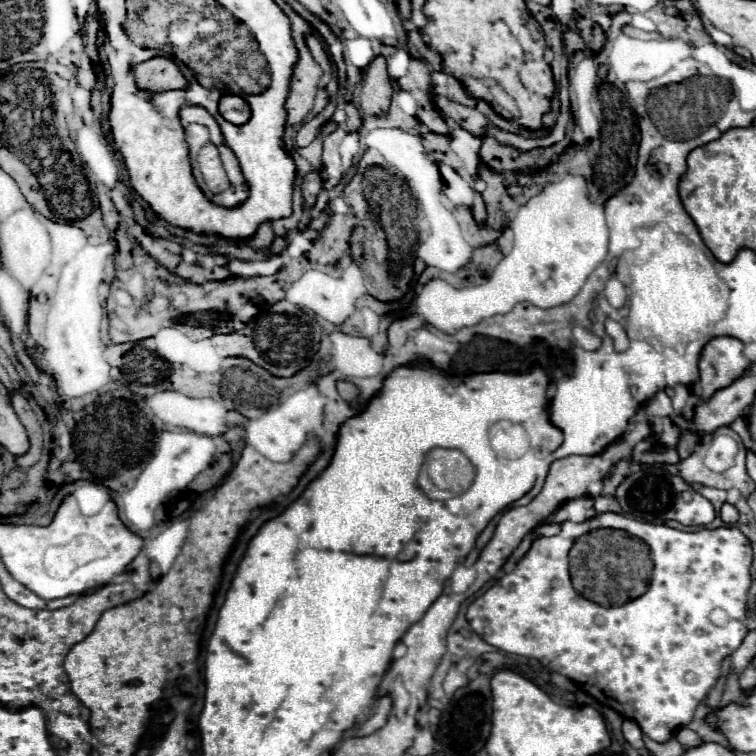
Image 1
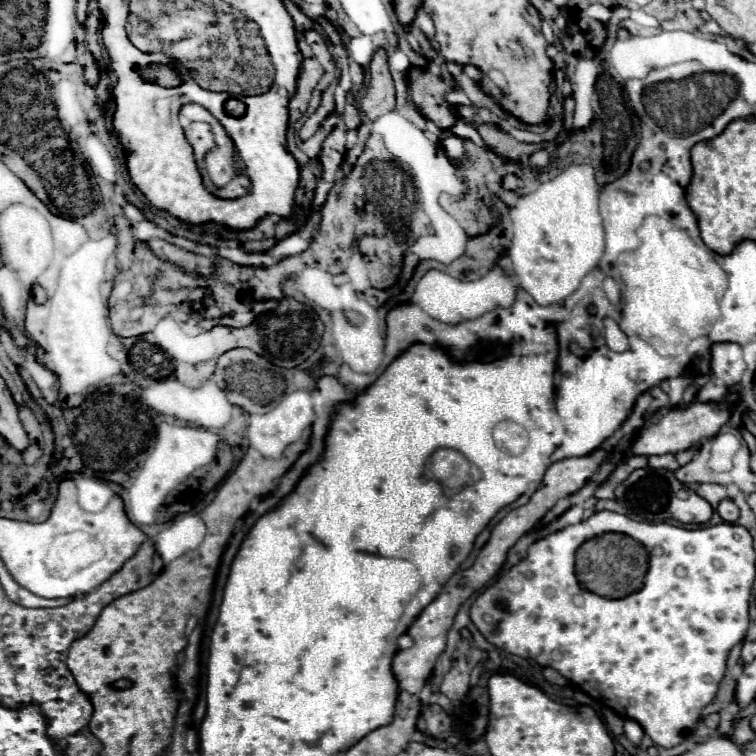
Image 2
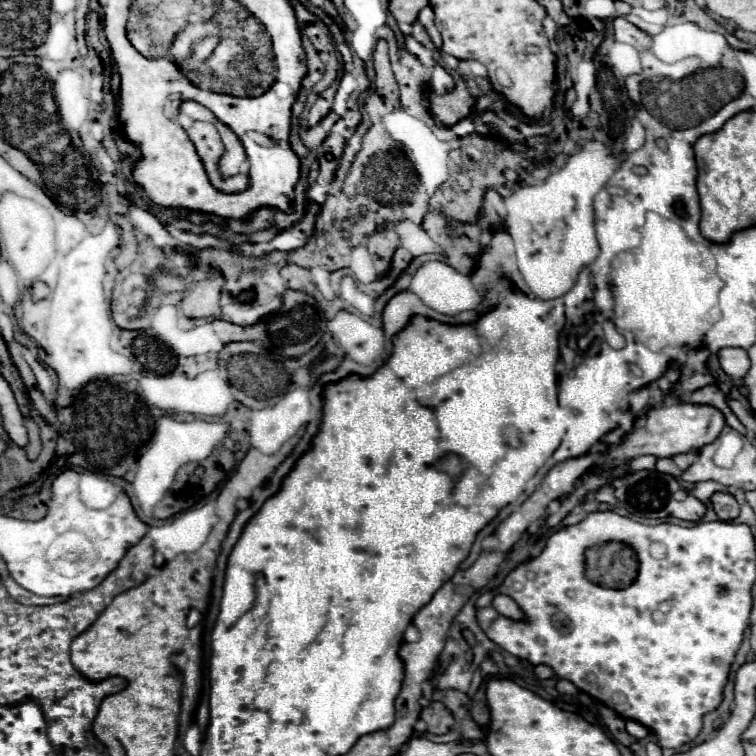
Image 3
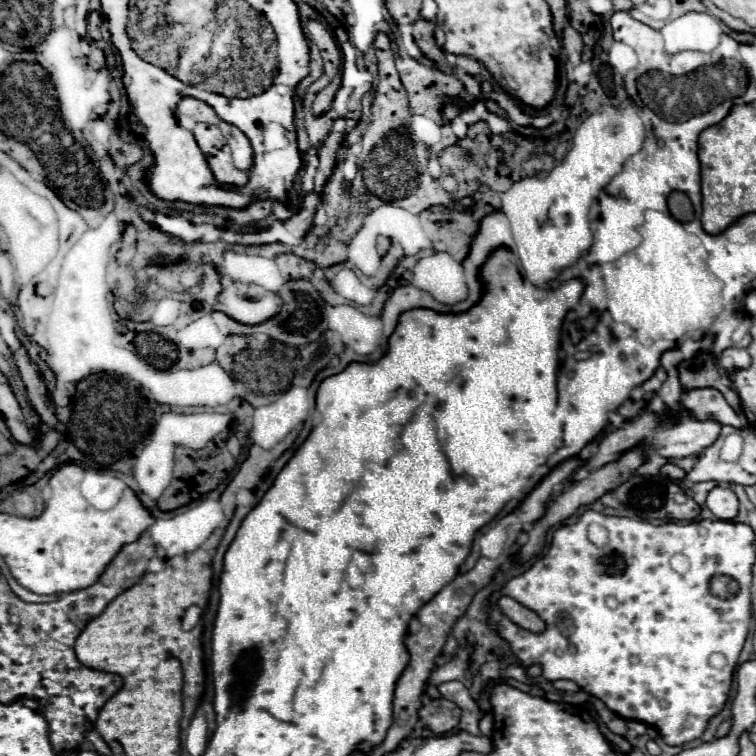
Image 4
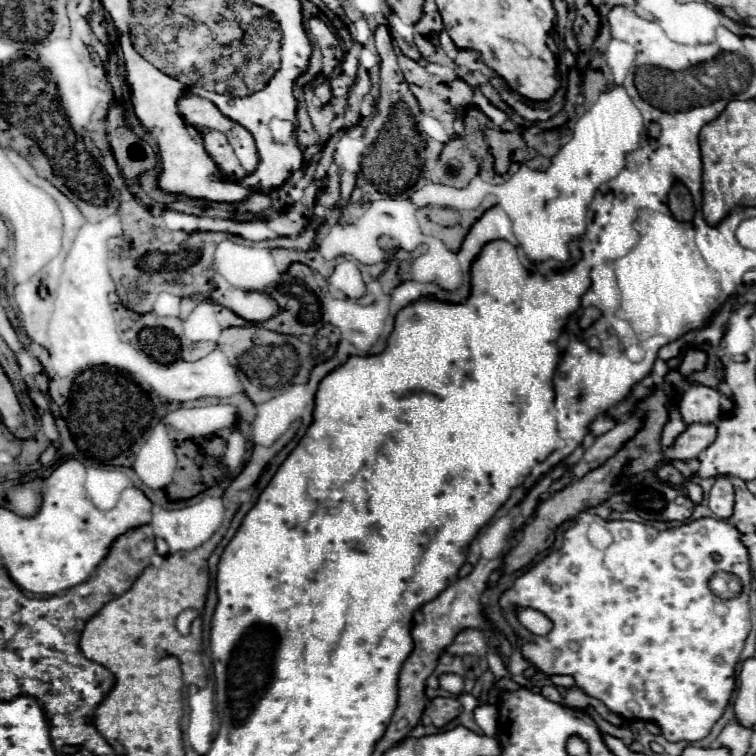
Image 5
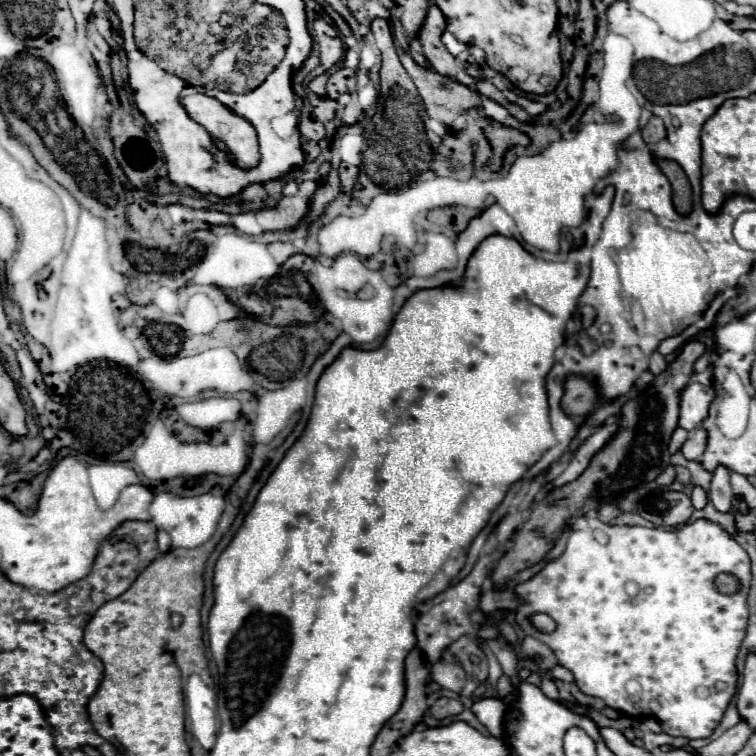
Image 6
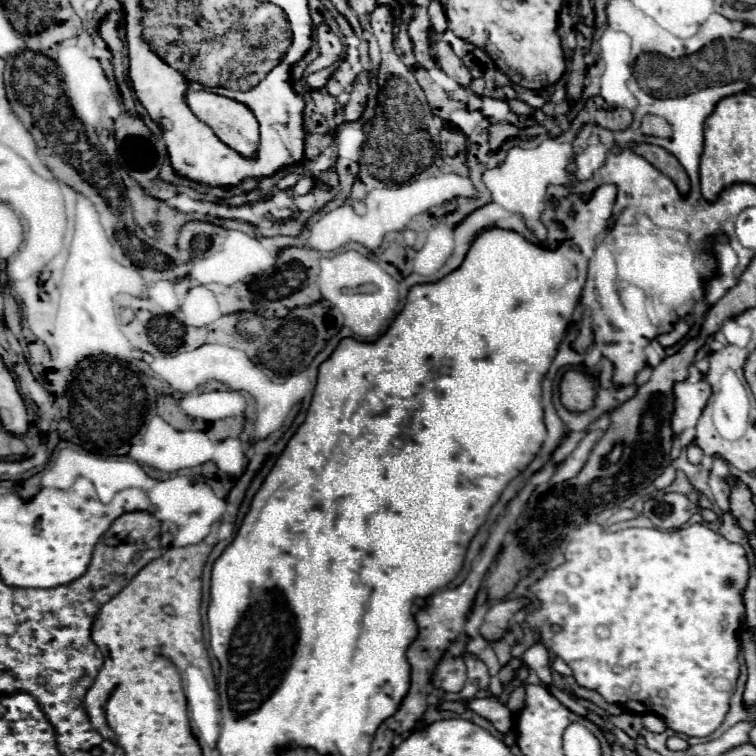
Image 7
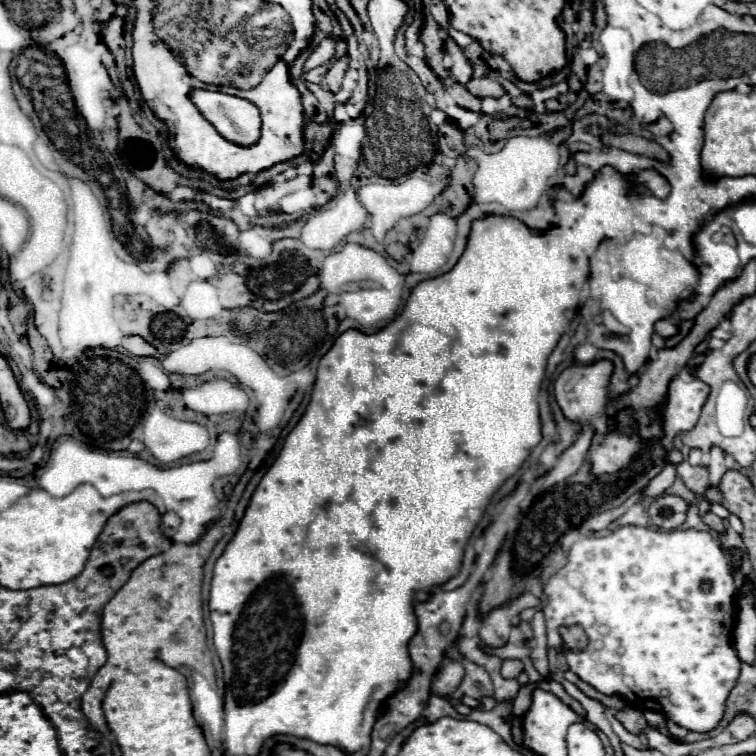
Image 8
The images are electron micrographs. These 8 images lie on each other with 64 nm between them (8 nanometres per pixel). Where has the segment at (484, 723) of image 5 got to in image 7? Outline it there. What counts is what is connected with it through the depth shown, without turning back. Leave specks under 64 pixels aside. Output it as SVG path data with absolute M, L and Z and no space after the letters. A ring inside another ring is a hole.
M494 696L484 698L484 700L474 698L474 700L468 702L468 706L470 706L478 716L486 718L488 722L492 722L498 732L508 734L508 730L510 730L510 726L512 726L512 712L510 712L498 698L494 698Z

